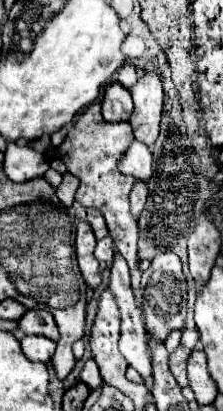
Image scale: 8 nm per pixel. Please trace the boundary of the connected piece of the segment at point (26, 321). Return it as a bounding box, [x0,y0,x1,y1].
[18,309,60,341]

